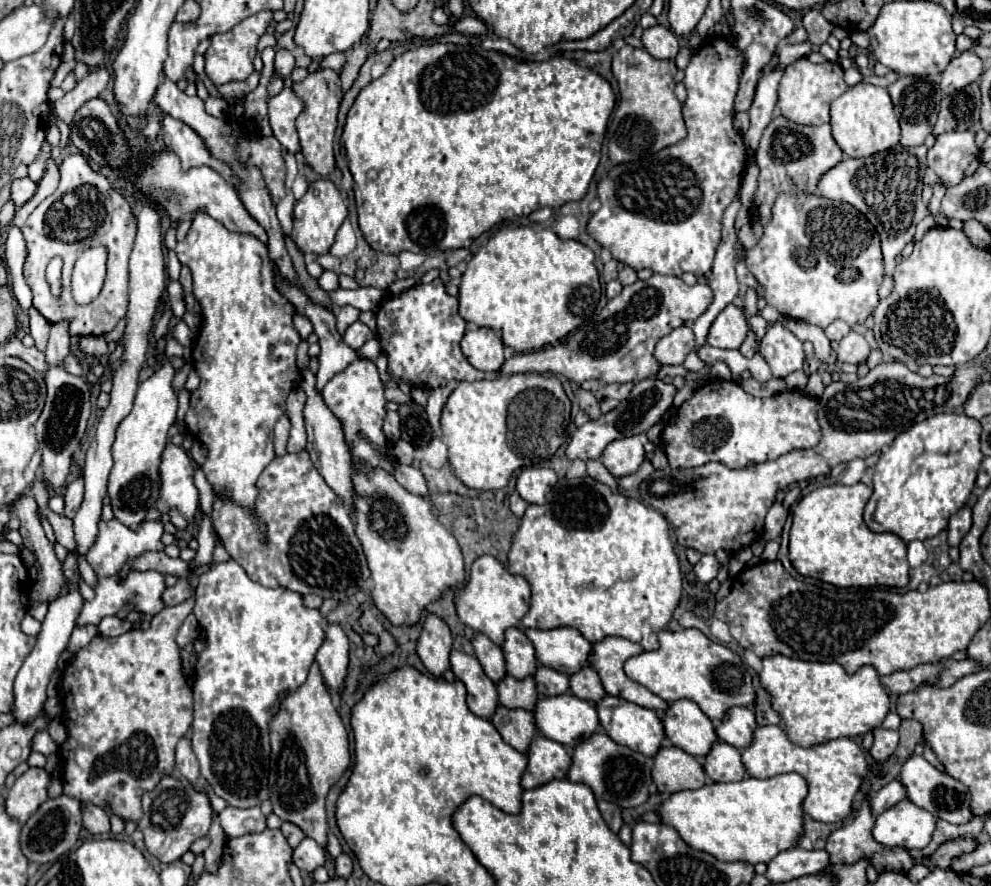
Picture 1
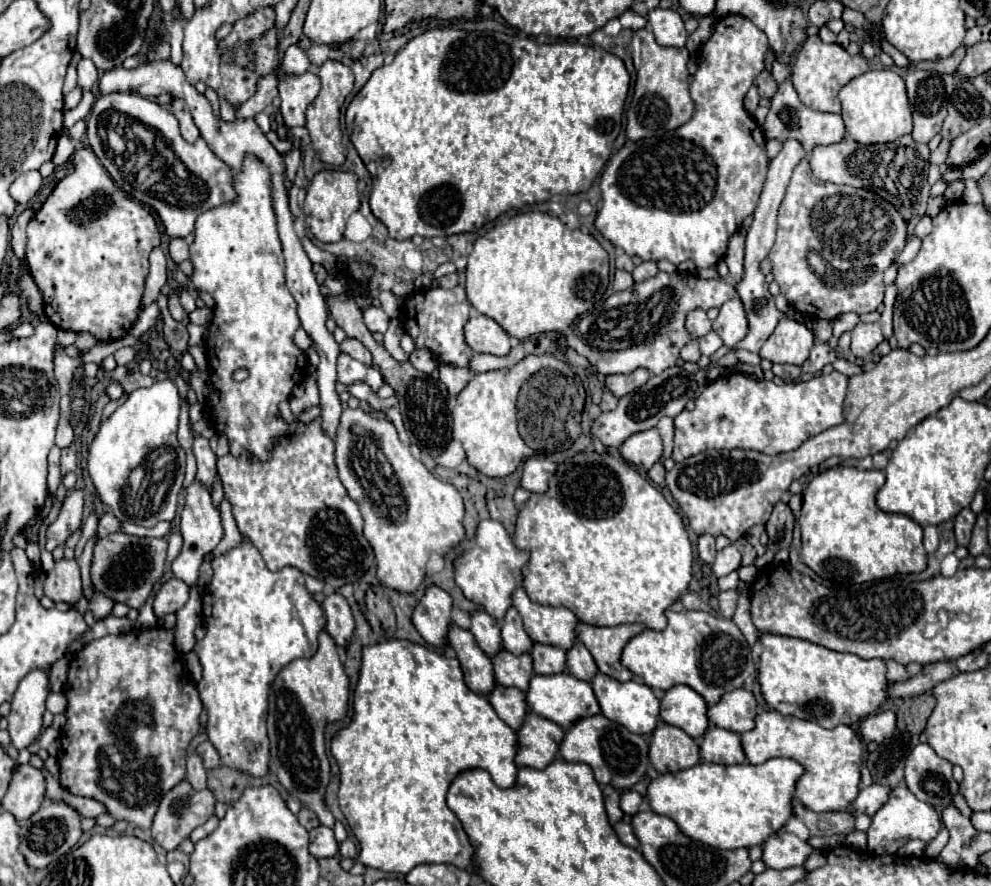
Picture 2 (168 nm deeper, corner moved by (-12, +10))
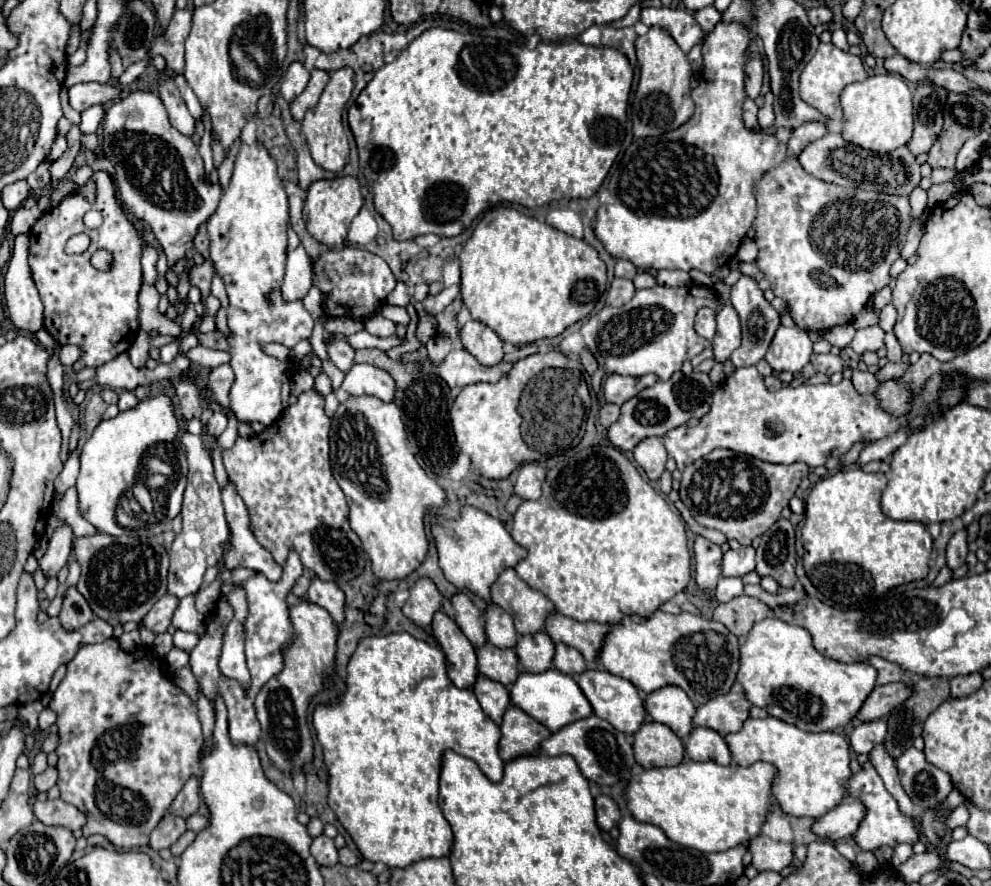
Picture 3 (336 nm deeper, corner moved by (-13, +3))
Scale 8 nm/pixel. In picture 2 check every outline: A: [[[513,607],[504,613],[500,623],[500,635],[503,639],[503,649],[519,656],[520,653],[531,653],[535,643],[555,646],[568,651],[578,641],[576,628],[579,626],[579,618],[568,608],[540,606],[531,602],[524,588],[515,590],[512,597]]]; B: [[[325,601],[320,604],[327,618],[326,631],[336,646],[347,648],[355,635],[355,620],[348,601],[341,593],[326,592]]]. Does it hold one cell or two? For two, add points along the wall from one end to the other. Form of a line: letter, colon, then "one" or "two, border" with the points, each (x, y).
A: two, border (513, 606), (522, 619), (524, 630), (535, 642)
B: one

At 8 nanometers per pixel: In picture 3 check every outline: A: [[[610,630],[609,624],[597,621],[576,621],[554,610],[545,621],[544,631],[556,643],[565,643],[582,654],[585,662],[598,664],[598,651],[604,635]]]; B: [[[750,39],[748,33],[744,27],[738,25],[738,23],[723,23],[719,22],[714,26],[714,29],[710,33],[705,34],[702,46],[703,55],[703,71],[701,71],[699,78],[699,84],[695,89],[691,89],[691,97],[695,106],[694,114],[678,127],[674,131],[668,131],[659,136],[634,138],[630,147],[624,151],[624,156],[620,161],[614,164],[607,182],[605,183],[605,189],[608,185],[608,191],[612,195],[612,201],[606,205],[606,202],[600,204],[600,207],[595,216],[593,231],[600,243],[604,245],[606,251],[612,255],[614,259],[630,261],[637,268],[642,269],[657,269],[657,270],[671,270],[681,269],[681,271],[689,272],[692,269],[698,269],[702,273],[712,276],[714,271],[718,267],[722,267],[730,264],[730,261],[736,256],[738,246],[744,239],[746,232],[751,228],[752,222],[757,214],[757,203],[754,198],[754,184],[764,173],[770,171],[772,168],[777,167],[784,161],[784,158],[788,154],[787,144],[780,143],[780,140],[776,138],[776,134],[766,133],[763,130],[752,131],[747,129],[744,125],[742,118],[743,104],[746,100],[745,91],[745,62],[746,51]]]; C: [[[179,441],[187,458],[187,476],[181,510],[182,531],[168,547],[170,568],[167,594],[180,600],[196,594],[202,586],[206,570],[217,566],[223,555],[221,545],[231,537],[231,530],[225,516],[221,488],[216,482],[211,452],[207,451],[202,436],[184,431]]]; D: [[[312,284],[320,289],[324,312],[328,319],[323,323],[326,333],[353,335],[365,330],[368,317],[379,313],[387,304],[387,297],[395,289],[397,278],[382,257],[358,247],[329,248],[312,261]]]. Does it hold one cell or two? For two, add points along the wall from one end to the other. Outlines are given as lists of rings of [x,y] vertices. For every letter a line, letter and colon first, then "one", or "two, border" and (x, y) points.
A: one
B: one
C: one
D: two, border (328, 318), (330, 316), (349, 316), (365, 321)

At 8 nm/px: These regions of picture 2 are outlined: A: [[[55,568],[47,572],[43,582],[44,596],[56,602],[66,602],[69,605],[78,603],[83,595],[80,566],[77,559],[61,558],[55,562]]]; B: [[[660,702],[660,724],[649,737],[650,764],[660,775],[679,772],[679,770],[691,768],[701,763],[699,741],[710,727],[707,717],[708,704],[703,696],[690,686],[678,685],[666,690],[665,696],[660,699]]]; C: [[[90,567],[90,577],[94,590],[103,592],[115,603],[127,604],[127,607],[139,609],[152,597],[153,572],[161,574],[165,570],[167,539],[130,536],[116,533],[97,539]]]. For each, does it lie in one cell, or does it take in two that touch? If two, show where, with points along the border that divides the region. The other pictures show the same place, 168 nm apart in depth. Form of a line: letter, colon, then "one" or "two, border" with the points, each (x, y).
A: one
B: two, border (660, 721), (662, 720), (680, 727), (698, 742)
C: one

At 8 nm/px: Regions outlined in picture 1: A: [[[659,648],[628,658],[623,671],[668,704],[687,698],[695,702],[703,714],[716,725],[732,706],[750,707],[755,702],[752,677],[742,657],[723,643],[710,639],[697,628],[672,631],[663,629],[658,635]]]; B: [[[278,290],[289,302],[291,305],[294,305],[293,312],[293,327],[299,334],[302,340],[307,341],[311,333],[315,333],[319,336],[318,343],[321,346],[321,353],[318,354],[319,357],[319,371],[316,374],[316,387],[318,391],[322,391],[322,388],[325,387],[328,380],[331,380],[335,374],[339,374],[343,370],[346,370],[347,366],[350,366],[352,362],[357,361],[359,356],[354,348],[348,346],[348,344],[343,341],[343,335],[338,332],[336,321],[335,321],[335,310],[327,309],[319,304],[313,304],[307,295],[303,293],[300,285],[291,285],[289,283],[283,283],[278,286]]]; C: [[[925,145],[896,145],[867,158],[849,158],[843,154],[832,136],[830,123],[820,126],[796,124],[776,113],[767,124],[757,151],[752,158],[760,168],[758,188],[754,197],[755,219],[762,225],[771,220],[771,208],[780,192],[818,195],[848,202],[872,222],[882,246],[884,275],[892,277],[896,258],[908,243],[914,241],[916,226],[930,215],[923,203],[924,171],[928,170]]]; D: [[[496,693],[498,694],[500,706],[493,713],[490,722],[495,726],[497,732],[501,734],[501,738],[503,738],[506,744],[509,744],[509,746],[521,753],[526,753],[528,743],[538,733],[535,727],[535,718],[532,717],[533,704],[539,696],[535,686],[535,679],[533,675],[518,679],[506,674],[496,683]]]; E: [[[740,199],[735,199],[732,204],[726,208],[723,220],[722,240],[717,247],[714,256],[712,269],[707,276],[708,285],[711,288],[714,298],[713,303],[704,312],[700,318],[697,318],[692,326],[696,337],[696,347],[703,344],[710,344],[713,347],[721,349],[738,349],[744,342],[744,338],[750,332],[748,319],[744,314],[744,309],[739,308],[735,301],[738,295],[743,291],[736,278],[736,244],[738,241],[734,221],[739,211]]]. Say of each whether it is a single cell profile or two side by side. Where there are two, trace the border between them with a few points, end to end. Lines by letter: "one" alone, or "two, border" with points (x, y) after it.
A: one
B: two, border (294, 309), (302, 313), (310, 321), (314, 331)
C: two, border (844, 155), (816, 182), (818, 192)
D: two, border (500, 705), (521, 707), (531, 712)
E: two, border (734, 302), (729, 303), (712, 320), (706, 334), (706, 342)

